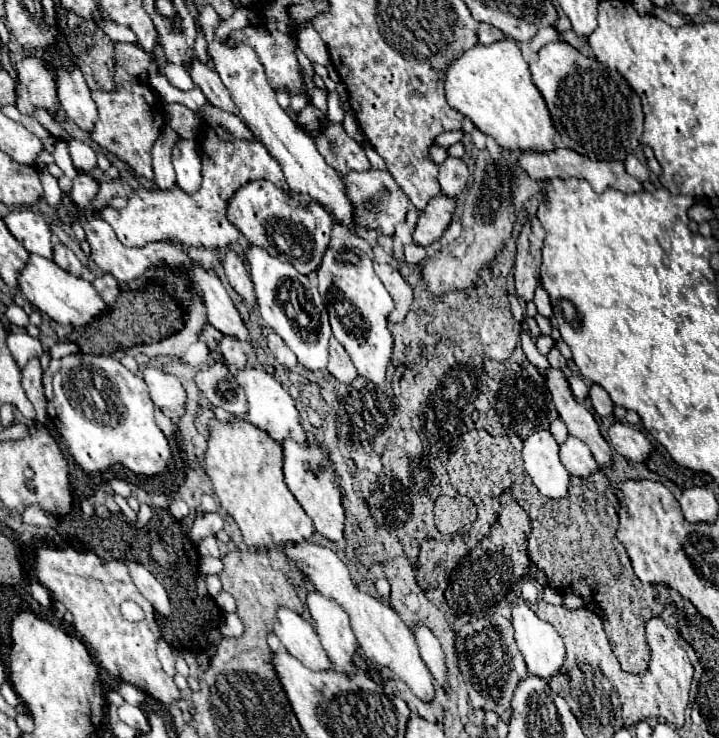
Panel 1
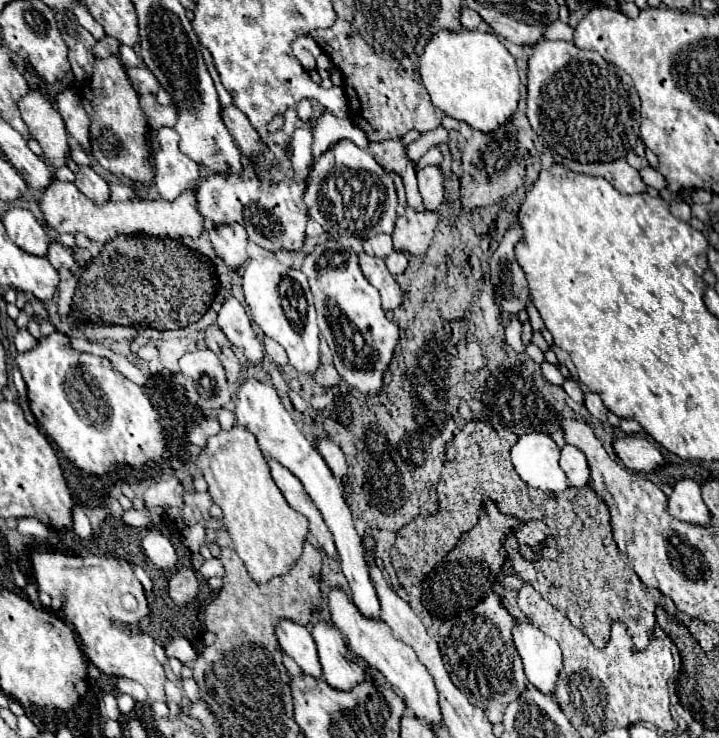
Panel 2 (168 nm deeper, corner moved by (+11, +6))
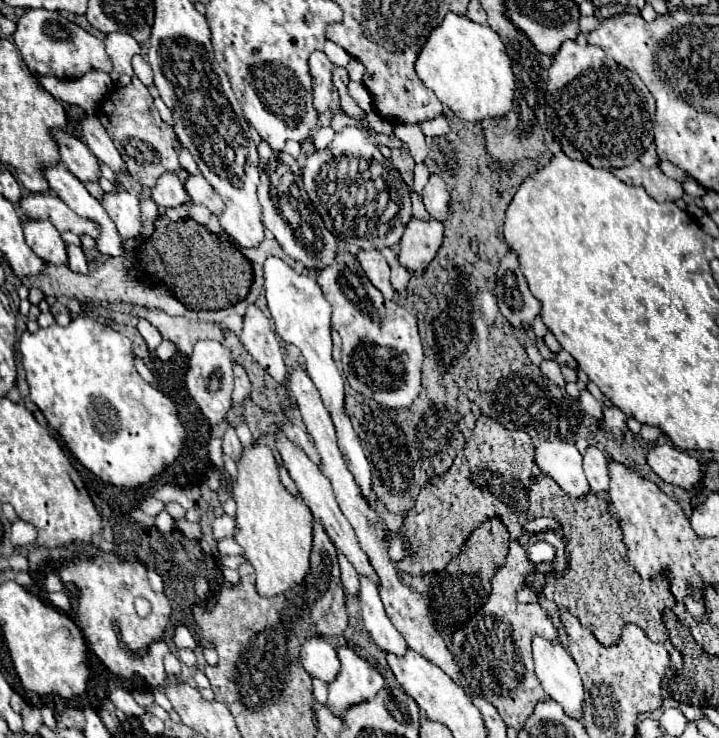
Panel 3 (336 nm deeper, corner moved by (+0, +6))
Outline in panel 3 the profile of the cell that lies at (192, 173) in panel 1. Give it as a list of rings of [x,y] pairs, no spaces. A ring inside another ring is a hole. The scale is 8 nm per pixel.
[[[165,173],[159,177],[157,185],[153,187],[153,201],[157,207],[179,207],[187,201],[187,191],[183,189],[183,181],[175,173]]]

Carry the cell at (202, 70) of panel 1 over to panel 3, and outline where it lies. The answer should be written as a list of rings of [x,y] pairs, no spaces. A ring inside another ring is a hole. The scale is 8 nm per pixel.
[[[267,143],[259,145],[259,203],[263,207],[263,225],[269,229],[275,237],[275,241],[281,245],[281,249],[301,263],[307,269],[325,269],[329,267],[337,257],[337,239],[333,233],[323,225],[319,213],[315,213],[307,193],[303,191],[301,181],[301,167],[295,159],[281,159],[279,153],[275,153]]]

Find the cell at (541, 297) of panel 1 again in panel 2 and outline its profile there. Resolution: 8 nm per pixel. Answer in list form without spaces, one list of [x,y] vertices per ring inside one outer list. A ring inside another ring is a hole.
[[[528,299],[526,311],[528,311],[528,315],[530,315],[530,325],[532,325],[532,329],[534,329],[534,331],[542,331],[542,327],[544,327],[544,321],[542,321],[542,317],[540,317],[538,309],[534,307],[532,299]]]

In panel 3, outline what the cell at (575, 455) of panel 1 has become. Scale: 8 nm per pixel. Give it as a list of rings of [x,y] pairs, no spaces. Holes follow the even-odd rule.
[[[589,447],[583,453],[583,469],[587,475],[587,481],[591,485],[591,491],[603,493],[609,489],[609,459],[603,451],[597,447]]]

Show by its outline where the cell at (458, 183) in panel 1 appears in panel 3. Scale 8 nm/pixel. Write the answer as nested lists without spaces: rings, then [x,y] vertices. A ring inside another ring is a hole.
[[[431,175],[429,183],[423,189],[423,203],[429,215],[437,221],[445,221],[447,217],[447,205],[449,205],[449,193],[445,187],[445,181],[439,175]]]

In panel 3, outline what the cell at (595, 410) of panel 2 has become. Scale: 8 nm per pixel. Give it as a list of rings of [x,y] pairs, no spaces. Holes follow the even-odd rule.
[[[605,407],[603,411],[605,415],[605,425],[613,431],[613,435],[625,435],[627,433],[627,417],[623,415],[623,411],[619,411],[617,407]]]

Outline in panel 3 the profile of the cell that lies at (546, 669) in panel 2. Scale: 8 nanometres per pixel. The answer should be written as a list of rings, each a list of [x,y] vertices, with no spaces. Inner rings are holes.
[[[535,637],[535,641],[533,641],[533,663],[535,663],[535,675],[537,675],[539,683],[543,685],[545,693],[547,693],[553,701],[557,701],[569,717],[581,719],[581,715],[583,715],[585,687],[583,687],[579,669],[577,669],[577,665],[575,665],[573,657],[565,651],[565,647],[559,645],[559,643],[551,643],[551,641],[547,641],[547,639]]]

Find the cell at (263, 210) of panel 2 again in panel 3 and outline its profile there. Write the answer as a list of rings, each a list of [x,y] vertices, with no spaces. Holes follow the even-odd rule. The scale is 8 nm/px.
[[[189,175],[185,179],[185,191],[187,191],[191,203],[205,205],[215,215],[223,213],[221,197],[215,193],[215,189],[211,189],[211,185],[207,183],[207,179],[203,175]]]

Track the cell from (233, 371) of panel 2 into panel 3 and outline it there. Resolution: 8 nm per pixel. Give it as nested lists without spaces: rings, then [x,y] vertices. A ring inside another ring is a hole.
[[[235,363],[233,369],[235,369],[235,387],[233,387],[231,399],[233,399],[235,405],[243,405],[245,399],[249,397],[249,393],[251,393],[251,381],[249,381],[249,377],[247,377],[247,373],[241,365]]]

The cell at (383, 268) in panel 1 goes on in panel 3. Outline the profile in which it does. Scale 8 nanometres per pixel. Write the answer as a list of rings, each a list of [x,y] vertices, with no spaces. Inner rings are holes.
[[[359,249],[357,261],[359,261],[361,269],[365,271],[367,279],[383,293],[383,297],[393,299],[395,289],[391,289],[391,283],[389,283],[389,265],[387,265],[385,257],[377,249],[367,249],[367,251]]]

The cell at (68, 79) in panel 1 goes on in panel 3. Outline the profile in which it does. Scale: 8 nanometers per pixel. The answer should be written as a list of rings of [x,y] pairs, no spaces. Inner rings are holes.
[[[85,117],[81,121],[81,131],[83,131],[83,137],[85,137],[85,143],[87,147],[95,153],[95,157],[109,165],[115,173],[127,173],[127,167],[125,167],[125,161],[121,157],[121,153],[115,149],[111,137],[105,133],[101,121],[97,117]]]

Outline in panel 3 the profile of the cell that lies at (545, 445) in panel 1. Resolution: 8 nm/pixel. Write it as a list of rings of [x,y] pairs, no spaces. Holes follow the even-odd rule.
[[[545,441],[535,449],[535,463],[549,473],[567,495],[573,497],[585,497],[591,491],[581,461],[583,457],[573,443]]]

